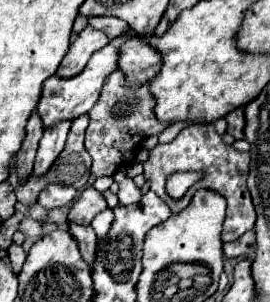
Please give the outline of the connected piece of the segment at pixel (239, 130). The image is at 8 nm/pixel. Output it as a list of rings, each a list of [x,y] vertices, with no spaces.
[[[243,107],[233,109],[231,113],[227,113],[227,133],[233,135],[235,139],[243,139],[243,127],[245,127],[245,115],[243,115]]]

